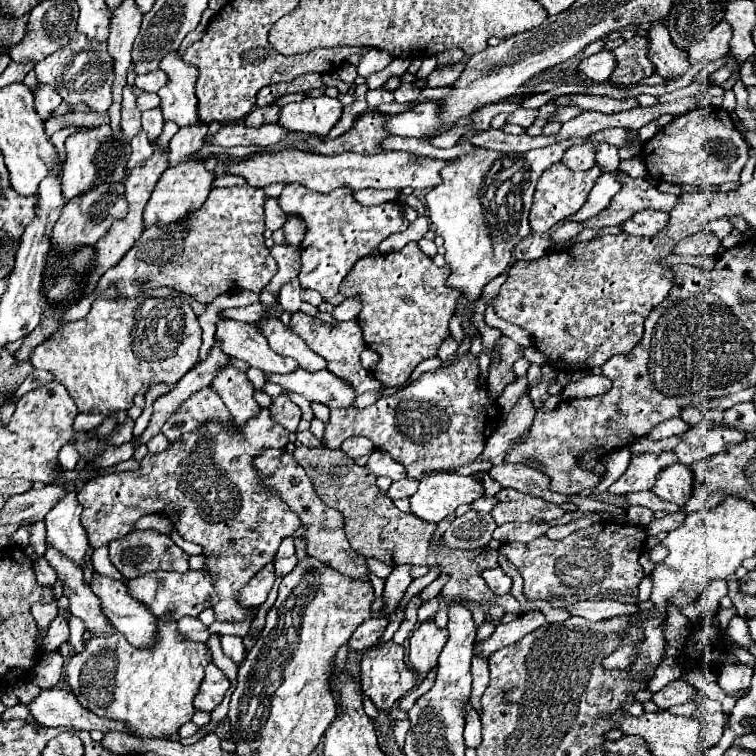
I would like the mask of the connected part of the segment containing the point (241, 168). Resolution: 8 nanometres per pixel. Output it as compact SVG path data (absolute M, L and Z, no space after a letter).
M281 150L281 152L265 152L257 154L249 160L231 164L227 174L237 174L247 180L249 186L263 188L273 182L299 182L315 192L329 192L335 188L395 188L403 190L407 186L415 190L433 190L433 186L441 184L441 170L449 164L449 160L437 160L429 156L417 156L411 152L383 152L375 156L361 156L361 154L337 154L337 156L319 156L301 150Z

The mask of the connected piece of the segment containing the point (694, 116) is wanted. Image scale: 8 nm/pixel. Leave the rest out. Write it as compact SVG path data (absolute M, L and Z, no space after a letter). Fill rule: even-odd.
M699 106L663 126L643 146L643 160L649 174L659 182L677 180L679 186L691 184L709 190L711 186L739 180L739 174L749 160L749 144L735 128L731 114L717 106Z

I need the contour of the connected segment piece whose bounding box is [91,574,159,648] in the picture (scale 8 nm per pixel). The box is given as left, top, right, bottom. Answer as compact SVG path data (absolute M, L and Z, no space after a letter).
M93 574L91 590L101 598L105 616L137 648L149 648L157 640L159 620L147 606L129 598L129 588L113 578Z

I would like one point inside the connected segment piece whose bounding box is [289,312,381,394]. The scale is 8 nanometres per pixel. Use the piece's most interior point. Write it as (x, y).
(340, 344)

